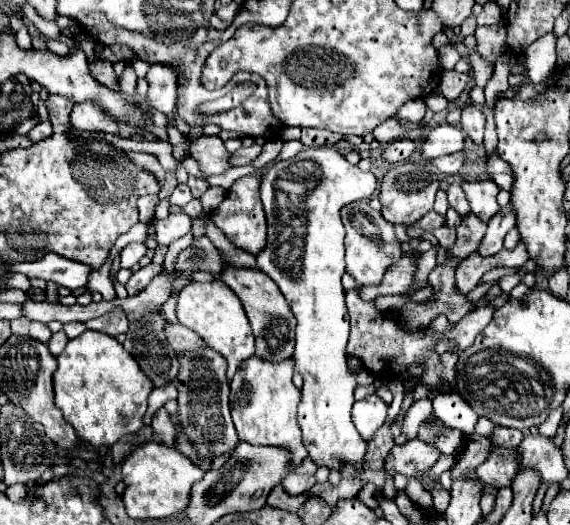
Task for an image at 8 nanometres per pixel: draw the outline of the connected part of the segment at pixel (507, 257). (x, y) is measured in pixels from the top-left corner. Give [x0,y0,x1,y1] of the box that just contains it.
[484,244,528,268]

